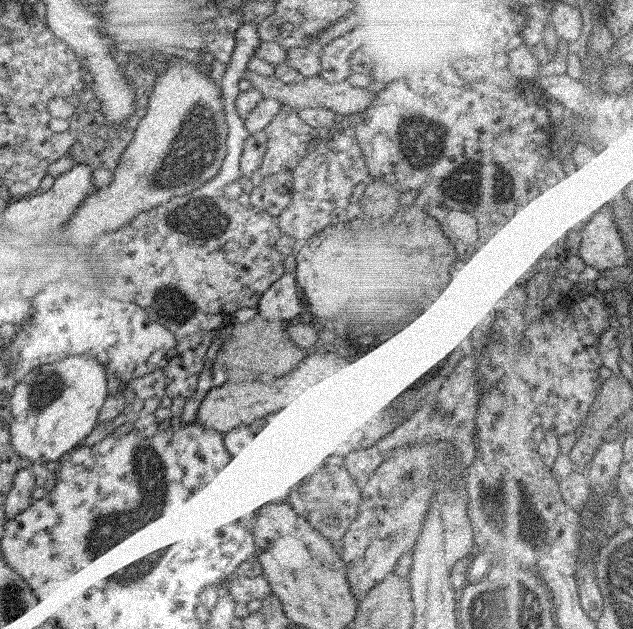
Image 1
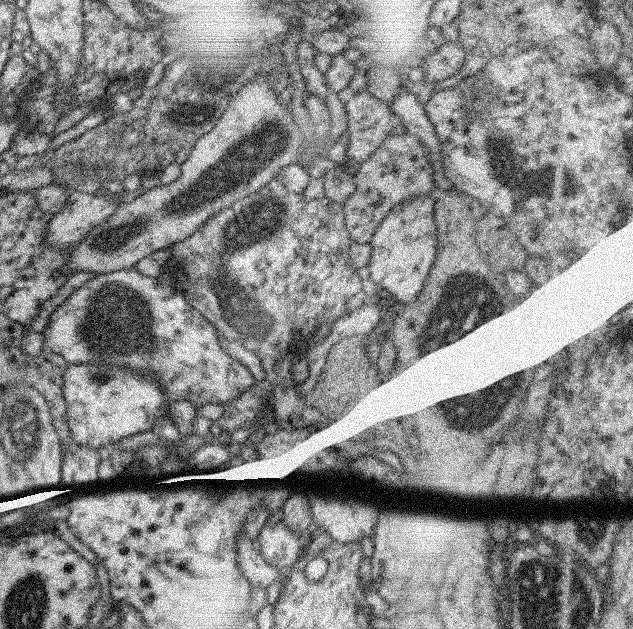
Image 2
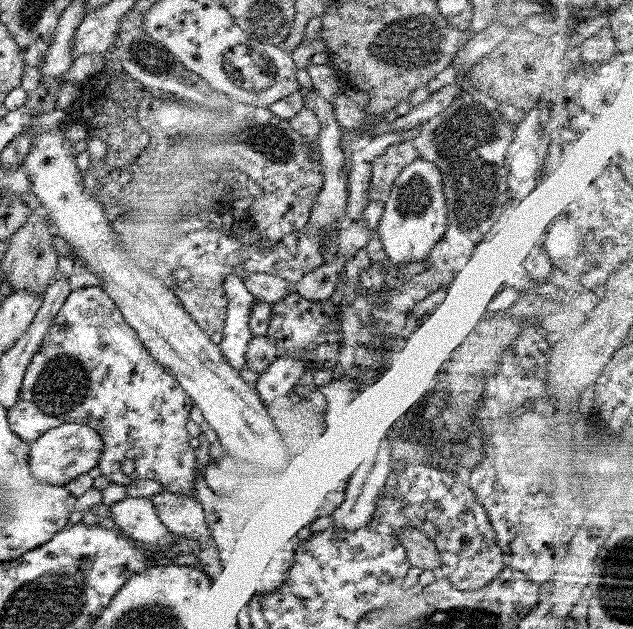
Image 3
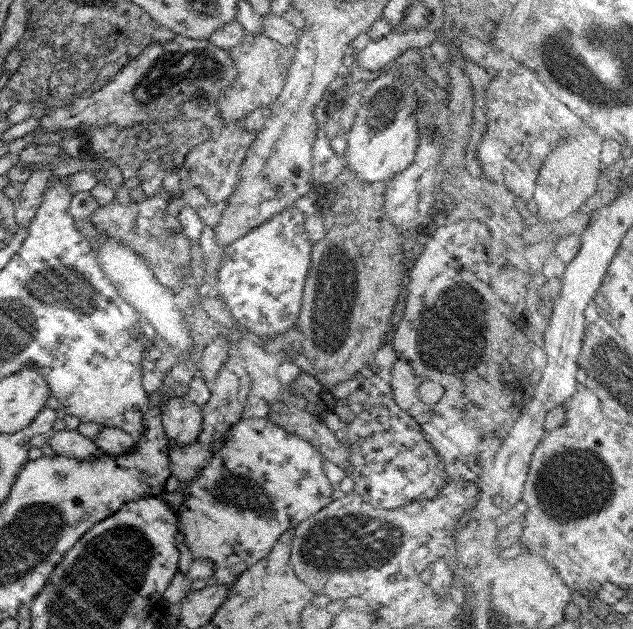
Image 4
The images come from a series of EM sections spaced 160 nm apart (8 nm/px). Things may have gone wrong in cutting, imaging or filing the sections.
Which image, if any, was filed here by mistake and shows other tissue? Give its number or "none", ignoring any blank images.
none

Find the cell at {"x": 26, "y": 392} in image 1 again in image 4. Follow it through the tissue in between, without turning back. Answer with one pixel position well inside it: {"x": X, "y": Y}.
{"x": 10, "y": 405}

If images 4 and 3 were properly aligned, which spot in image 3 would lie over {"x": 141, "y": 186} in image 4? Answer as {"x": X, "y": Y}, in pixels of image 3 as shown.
{"x": 185, "y": 248}

